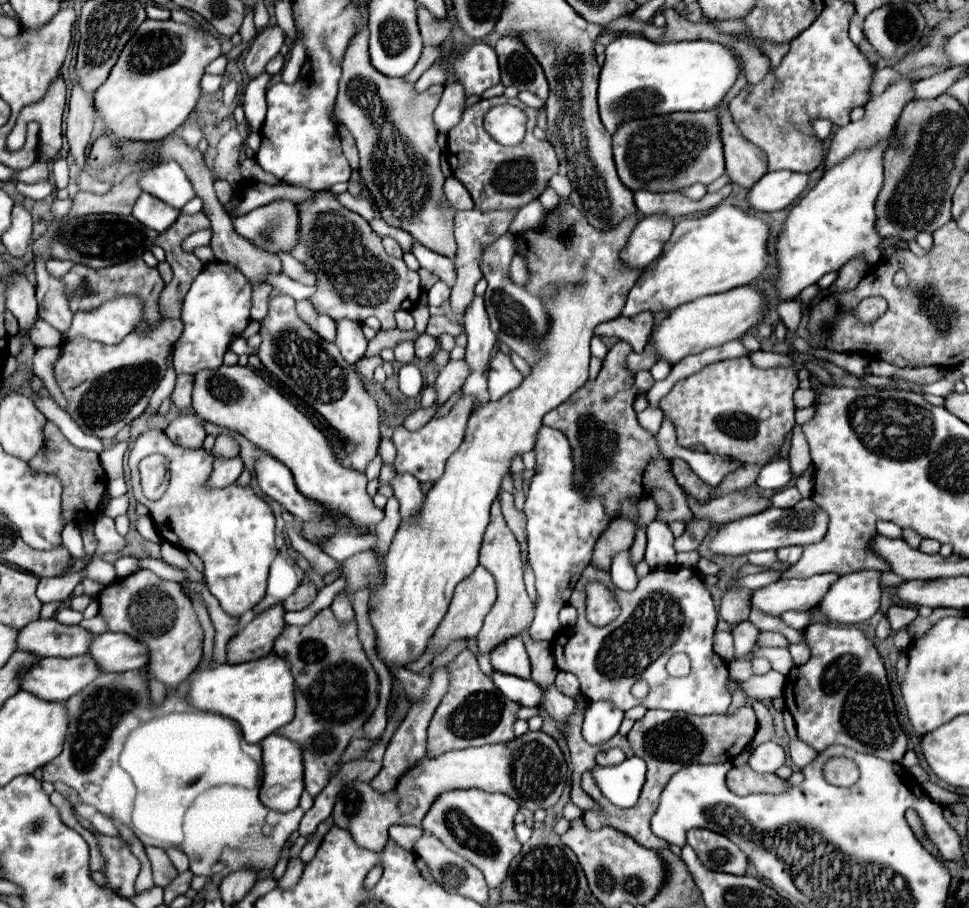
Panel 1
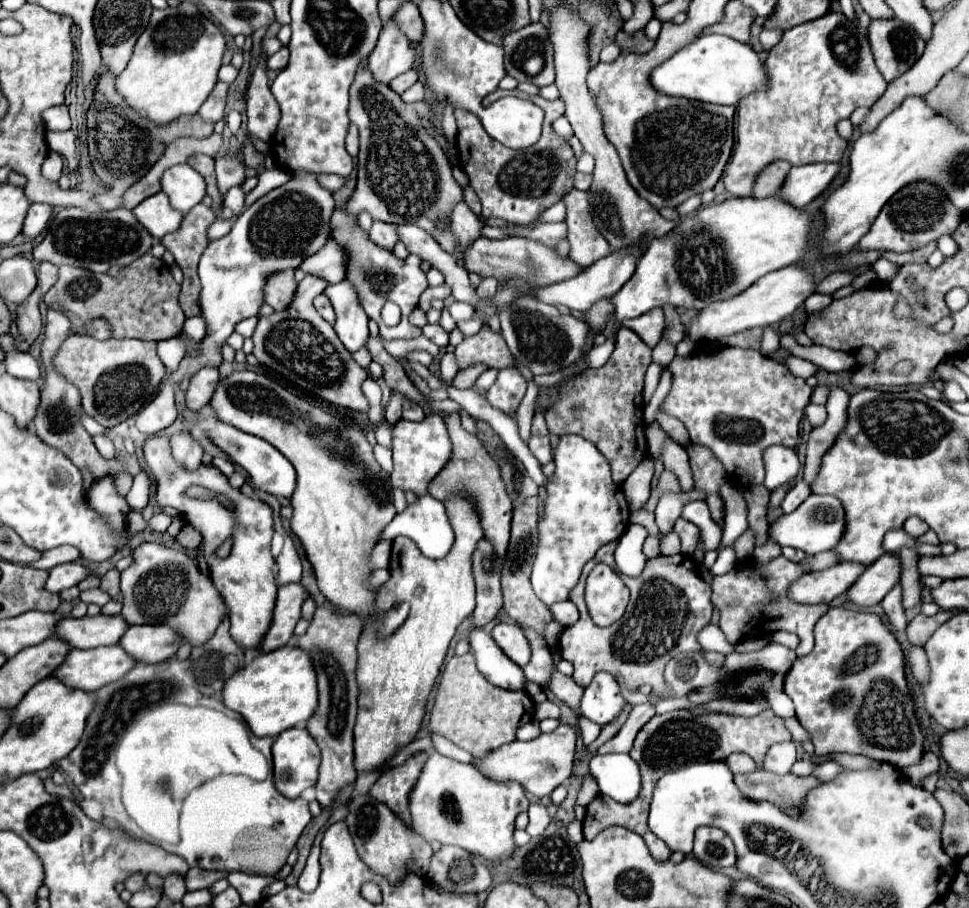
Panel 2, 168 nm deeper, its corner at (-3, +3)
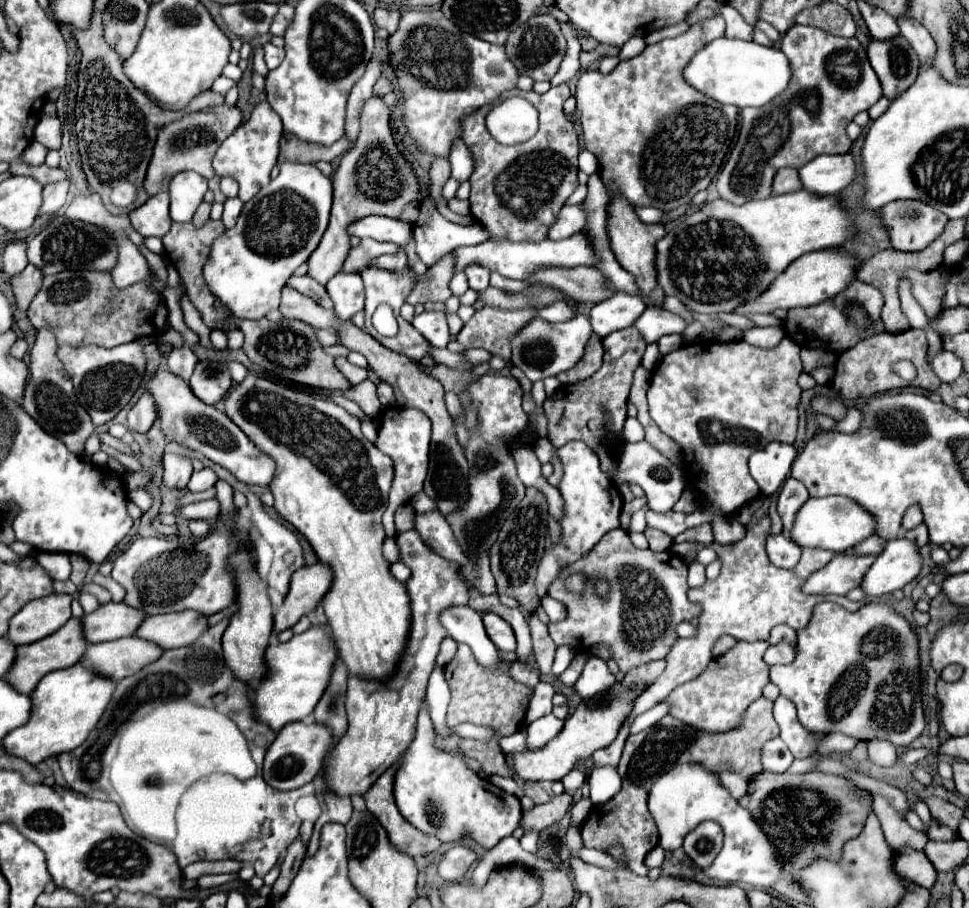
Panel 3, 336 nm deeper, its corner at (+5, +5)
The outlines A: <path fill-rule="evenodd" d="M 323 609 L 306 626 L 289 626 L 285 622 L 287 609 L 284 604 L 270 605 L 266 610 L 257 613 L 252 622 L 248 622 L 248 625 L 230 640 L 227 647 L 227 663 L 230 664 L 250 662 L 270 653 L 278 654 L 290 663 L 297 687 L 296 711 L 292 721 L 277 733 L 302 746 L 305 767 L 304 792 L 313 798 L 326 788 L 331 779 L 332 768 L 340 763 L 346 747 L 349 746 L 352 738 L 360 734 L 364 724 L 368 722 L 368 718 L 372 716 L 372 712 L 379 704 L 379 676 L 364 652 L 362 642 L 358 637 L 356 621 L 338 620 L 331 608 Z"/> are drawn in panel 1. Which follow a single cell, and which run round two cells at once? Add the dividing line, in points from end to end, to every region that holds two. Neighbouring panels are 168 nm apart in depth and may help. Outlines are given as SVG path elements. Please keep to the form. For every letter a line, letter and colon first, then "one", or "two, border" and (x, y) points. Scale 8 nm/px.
A: two, border (286, 624), (274, 641), (273, 652)

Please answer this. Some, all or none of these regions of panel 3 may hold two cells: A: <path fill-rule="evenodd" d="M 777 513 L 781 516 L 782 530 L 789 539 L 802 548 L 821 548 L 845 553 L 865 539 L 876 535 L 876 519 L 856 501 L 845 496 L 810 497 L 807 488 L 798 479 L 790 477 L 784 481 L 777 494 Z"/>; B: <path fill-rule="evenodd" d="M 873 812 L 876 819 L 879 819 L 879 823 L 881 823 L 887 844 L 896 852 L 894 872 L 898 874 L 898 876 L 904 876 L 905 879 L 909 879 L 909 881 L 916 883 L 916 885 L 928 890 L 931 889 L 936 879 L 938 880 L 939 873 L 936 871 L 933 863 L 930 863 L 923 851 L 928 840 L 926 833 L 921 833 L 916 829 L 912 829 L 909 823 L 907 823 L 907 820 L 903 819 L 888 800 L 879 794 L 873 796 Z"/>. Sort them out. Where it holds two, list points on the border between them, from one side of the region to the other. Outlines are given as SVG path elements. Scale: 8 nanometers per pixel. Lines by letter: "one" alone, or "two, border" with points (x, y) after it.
A: two, border (810, 497), (798, 509), (790, 530), (785, 533)
B: two, border (895, 851), (904, 844), (922, 851)

